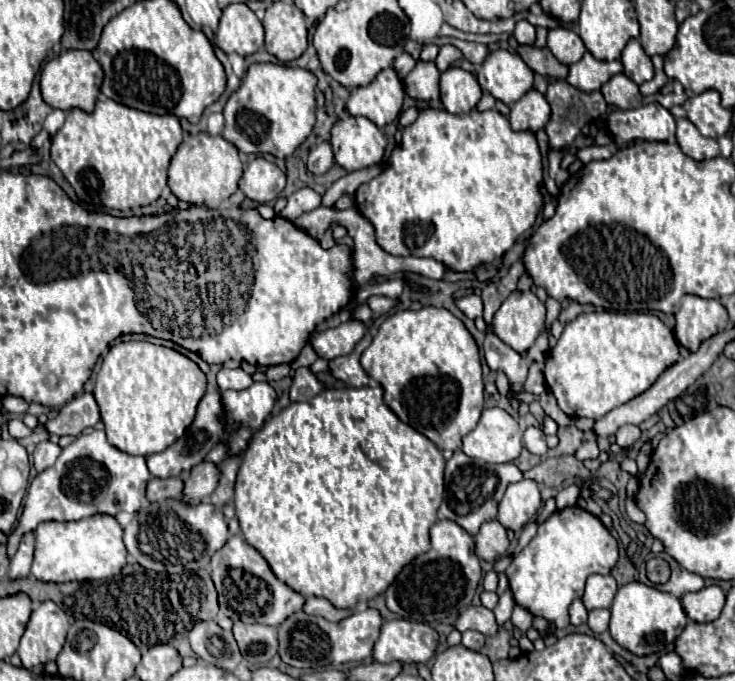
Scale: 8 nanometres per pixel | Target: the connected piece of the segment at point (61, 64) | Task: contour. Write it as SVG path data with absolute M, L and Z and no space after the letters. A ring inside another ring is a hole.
M68 49L62 55L50 59L44 65L42 77L40 77L40 87L42 87L44 101L50 107L62 109L62 111L70 111L74 107L78 107L78 109L90 113L94 109L96 99L98 99L100 85L102 85L102 67L92 57L90 51L82 51L82 49Z

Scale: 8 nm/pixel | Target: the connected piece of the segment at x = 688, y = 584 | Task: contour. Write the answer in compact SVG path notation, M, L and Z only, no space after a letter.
M664 555L664 559L668 561L672 575L670 575L670 579L664 585L656 585L660 591L668 591L668 593L672 593L676 597L682 597L688 591L700 591L704 587L704 579L700 575L688 573L670 555Z

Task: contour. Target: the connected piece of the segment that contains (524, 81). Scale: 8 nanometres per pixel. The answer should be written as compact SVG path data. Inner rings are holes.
M496 49L482 63L482 69L478 71L478 83L496 99L512 105L532 89L532 75L532 69L518 53Z

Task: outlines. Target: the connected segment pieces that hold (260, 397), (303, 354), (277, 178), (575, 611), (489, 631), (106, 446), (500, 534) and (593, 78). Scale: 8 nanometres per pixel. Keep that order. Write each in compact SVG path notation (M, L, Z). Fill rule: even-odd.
M252 383L244 391L224 391L224 409L228 413L228 425L240 423L242 431L230 437L230 453L240 453L252 433L270 415L276 401L276 391L266 383Z
M308 339L308 341L306 341L306 345L304 345L304 349L300 351L300 355L296 357L296 361L292 361L292 363L290 363L290 369L292 369L292 371L296 371L298 367L310 367L316 359L318 359L318 355L316 355L316 351L312 349L310 339Z
M256 157L244 169L240 179L240 189L246 193L248 199L258 203L274 201L286 185L286 175L278 169L278 165Z
M576 599L576 601L570 605L570 623L572 623L572 625L582 625L582 623L586 623L586 617L588 617L586 607L582 605L580 599Z
M468 607L454 623L454 627L464 633L468 629L474 629L474 631L480 631L482 635L496 635L498 633L498 623L496 623L496 617L490 609L486 607Z
M92 429L78 435L76 441L68 445L68 449L62 449L56 463L46 471L38 473L30 483L22 519L6 545L8 559L16 553L20 537L26 531L36 529L36 525L42 521L76 521L96 513L108 513L115 517L124 529L134 513L142 507L144 485L148 485L150 479L152 475L148 473L146 459L140 455L128 455L110 445L102 429Z
M496 519L486 521L480 527L480 531L476 533L474 539L476 539L476 553L484 561L494 563L498 557L506 555L506 551L508 551L508 535L506 535L506 529Z
M586 51L578 63L568 65L568 75L564 81L584 93L592 93L598 91L612 75L620 71L622 71L620 61L600 61Z

